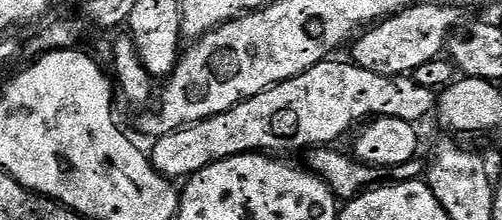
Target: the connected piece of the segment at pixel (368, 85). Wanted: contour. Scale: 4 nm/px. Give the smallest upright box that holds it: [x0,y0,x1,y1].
[149,59,439,179]

